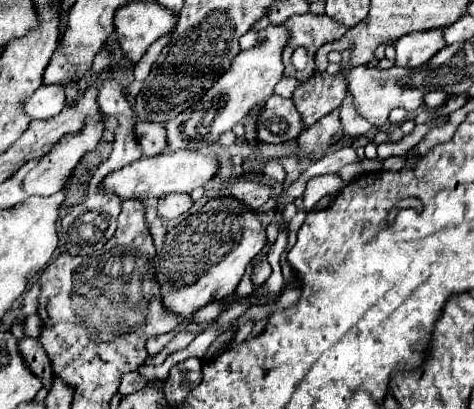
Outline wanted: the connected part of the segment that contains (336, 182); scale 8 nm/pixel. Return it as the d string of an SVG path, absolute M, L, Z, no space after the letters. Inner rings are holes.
M336 174L310 178L306 184L306 190L304 190L304 196L302 196L306 210L312 210L312 206L324 196L336 196L342 188L344 188L344 180Z

